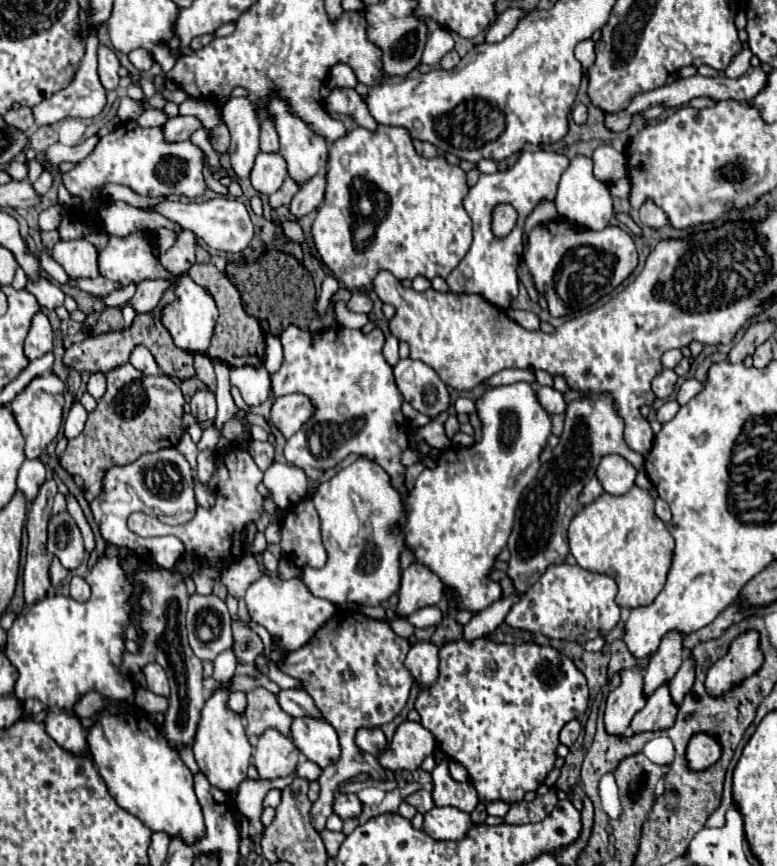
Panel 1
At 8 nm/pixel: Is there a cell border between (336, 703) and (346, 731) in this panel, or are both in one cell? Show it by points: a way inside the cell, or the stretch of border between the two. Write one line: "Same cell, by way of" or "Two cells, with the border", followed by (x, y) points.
Same cell, by way of (349, 718)

